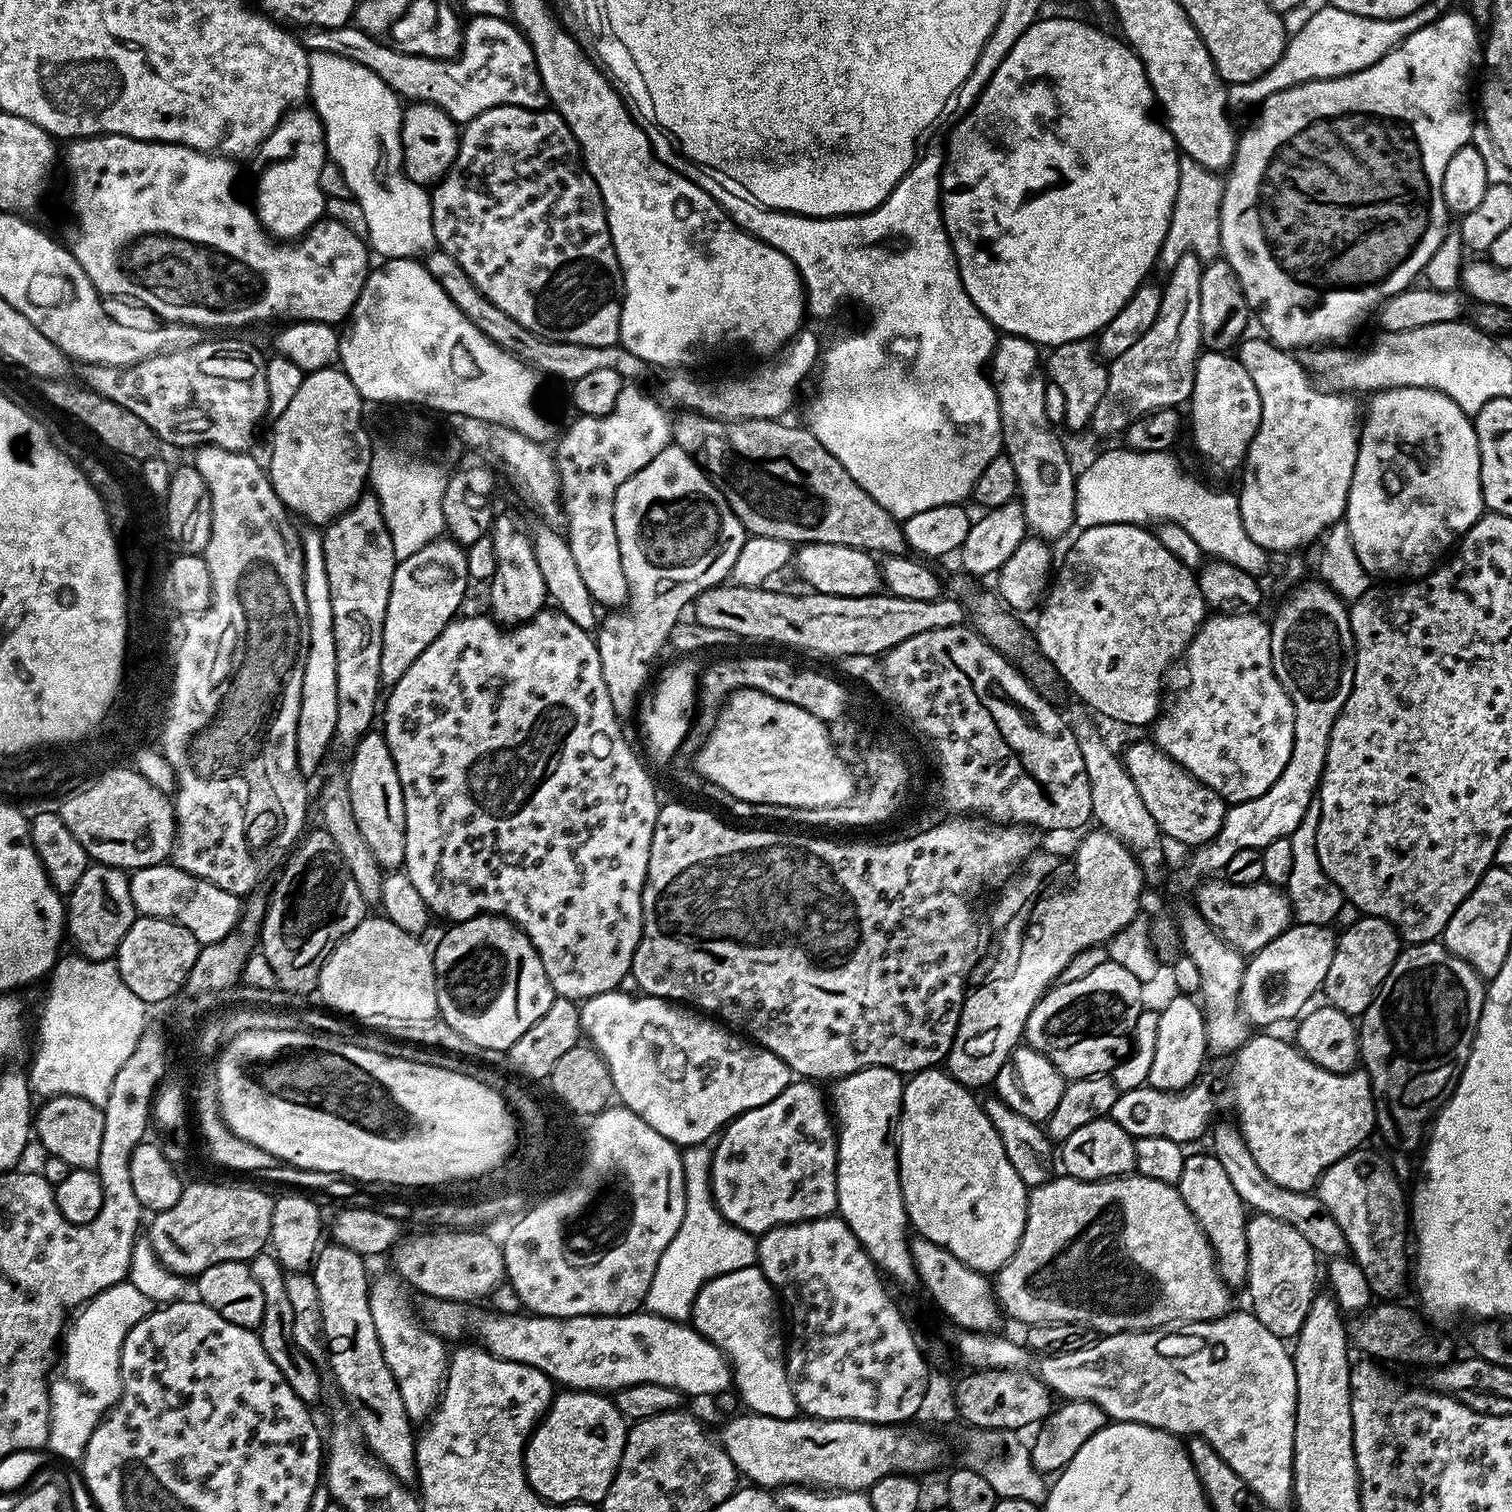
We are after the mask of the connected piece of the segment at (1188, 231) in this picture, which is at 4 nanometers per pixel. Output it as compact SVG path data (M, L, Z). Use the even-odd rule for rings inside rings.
M1188 157L1179 162L1178 192L1175 194L1174 210L1171 212L1170 226L1163 239L1162 250L1157 260L1157 273L1164 276L1178 264L1182 254L1193 252L1204 262L1219 257L1221 242L1221 202L1225 179L1209 171Z

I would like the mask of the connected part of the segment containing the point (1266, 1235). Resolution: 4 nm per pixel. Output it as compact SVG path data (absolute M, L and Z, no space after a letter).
M1252 1214L1246 1226L1248 1247L1248 1282L1246 1293L1252 1315L1270 1330L1270 1334L1281 1338L1294 1338L1300 1333L1302 1322L1318 1294L1316 1288L1316 1261L1318 1255L1302 1234L1286 1221L1278 1218Z

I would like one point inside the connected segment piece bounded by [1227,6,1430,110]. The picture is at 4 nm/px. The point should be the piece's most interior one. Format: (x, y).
(1332, 43)

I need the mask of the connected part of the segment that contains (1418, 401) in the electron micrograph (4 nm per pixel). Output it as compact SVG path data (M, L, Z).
M1388 388L1384 391L1373 391L1370 398L1372 401L1369 402L1368 409L1365 412L1363 409L1362 412L1358 462L1354 466L1354 478L1350 482L1350 494L1348 495L1348 505L1344 511L1343 523L1347 524L1350 530L1350 542L1354 546L1354 554L1358 554L1358 562L1362 562L1362 566L1373 577L1419 578L1426 576L1433 568L1437 567L1441 557L1459 541L1461 536L1470 530L1470 526L1474 526L1474 522L1478 522L1478 518L1483 516L1486 511L1482 498L1482 486L1480 485L1480 466L1478 463L1480 451L1478 450L1476 425L1473 417L1459 408L1458 402L1452 401L1446 394L1434 389Z

